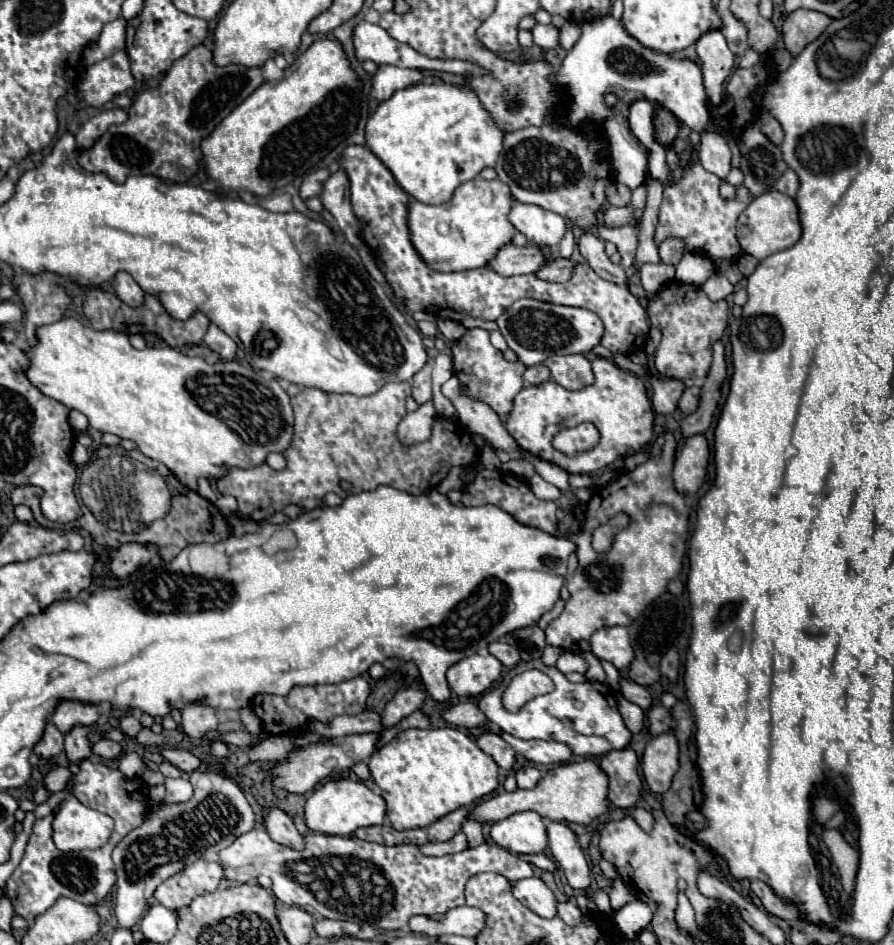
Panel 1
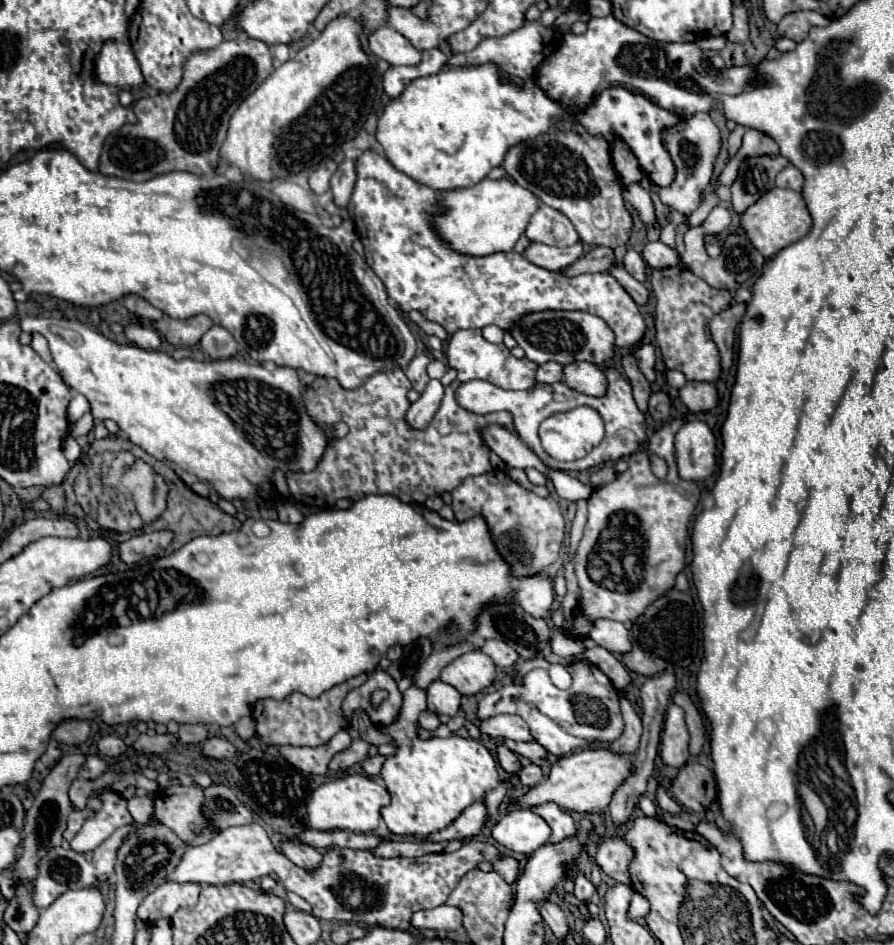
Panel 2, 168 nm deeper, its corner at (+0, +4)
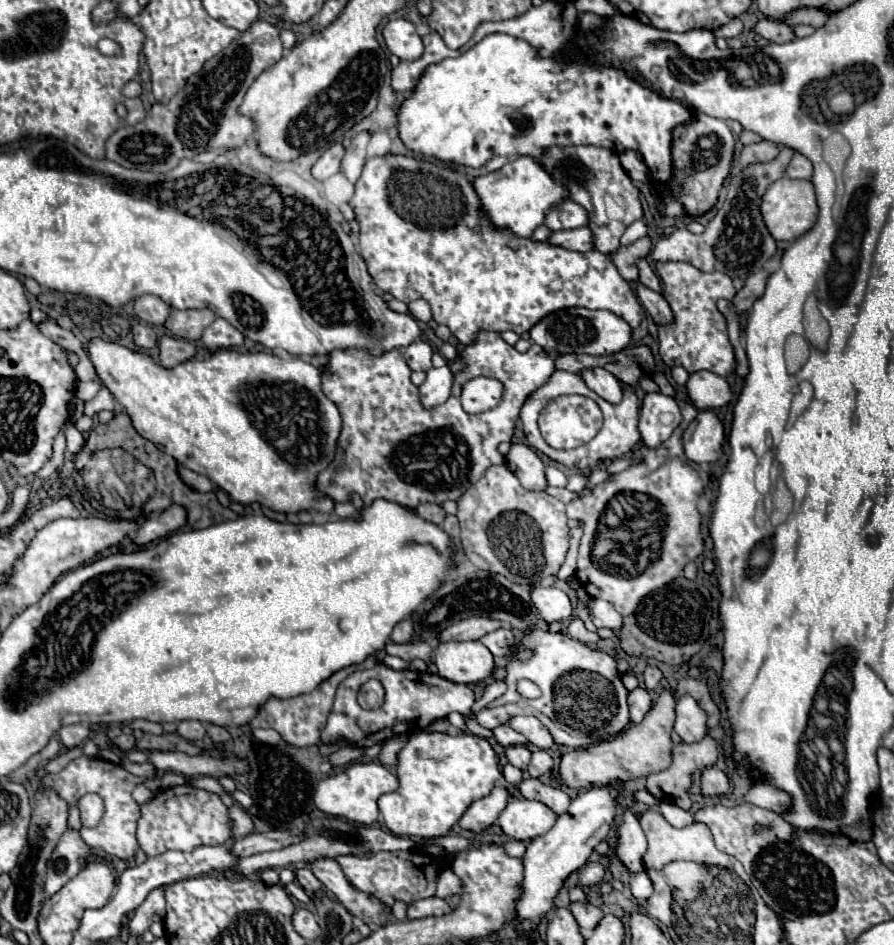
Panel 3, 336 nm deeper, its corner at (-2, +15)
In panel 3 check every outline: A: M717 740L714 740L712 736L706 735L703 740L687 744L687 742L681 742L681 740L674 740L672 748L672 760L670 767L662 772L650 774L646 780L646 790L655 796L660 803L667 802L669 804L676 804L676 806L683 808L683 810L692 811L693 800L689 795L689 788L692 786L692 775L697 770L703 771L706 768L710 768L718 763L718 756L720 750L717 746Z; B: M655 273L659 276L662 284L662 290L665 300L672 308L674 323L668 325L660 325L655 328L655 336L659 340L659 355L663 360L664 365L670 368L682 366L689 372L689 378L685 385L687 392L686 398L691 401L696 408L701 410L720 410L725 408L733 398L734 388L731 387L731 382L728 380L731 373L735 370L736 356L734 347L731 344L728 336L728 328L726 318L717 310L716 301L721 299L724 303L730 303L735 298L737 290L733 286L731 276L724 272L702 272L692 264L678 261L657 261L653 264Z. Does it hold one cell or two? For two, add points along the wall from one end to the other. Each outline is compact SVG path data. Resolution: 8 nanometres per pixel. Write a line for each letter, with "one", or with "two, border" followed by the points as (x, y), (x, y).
A: one
B: two, border (689, 374), (699, 369), (707, 369), (727, 378)

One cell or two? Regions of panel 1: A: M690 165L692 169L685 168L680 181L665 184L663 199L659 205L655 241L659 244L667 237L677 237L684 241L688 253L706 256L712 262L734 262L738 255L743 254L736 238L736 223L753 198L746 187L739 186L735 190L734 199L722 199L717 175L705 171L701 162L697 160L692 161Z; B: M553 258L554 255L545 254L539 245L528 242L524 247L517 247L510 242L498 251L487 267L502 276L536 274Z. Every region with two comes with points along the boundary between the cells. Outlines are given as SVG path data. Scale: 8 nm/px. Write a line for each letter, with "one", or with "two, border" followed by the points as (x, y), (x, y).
A: one
B: one

